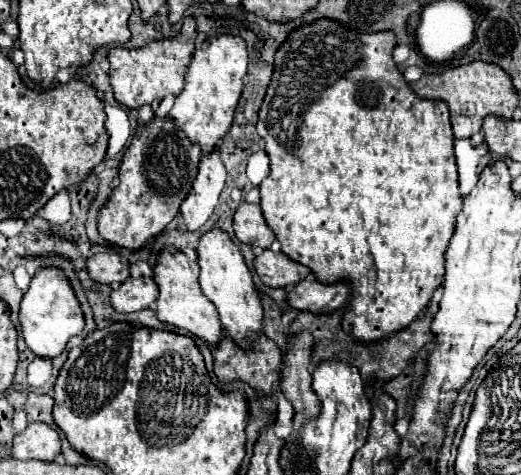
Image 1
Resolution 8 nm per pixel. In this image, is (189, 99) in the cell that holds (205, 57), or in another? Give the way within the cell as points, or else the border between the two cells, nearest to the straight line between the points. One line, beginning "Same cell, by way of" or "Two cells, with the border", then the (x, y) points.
Same cell, by way of (196, 76)

